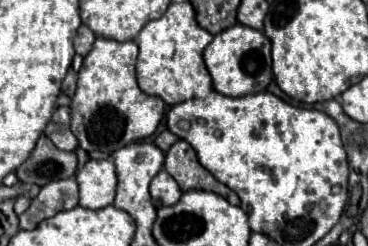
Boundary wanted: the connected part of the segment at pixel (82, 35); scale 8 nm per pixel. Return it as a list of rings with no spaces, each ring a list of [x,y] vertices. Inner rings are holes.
[[[82,24],[82,26],[78,28],[76,38],[74,38],[74,50],[76,50],[76,54],[86,56],[86,54],[92,50],[94,40],[96,40],[96,36],[92,34],[92,30],[90,30],[88,26],[84,26],[84,24]]]

